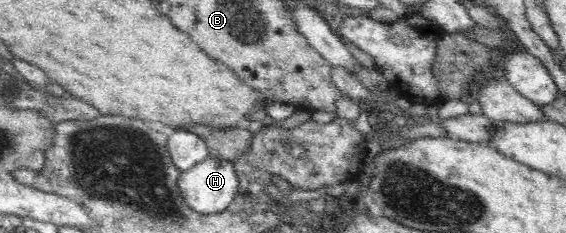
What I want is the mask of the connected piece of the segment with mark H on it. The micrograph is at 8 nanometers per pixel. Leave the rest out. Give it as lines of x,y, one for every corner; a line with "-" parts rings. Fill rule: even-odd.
210,157
194,165
192,169
183,171
177,184
181,197
190,209
202,215
210,215
210,213
222,213
232,203
237,195
239,179
232,161

